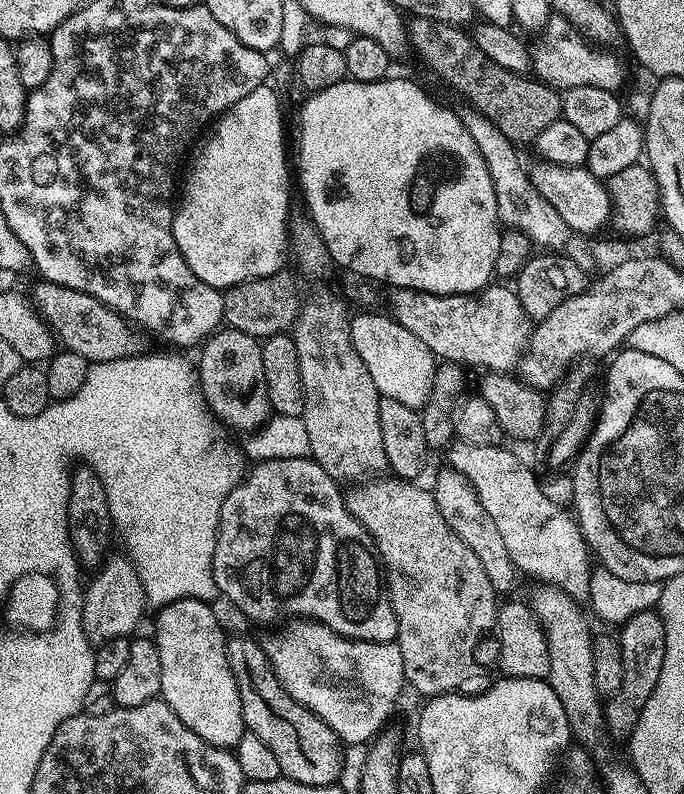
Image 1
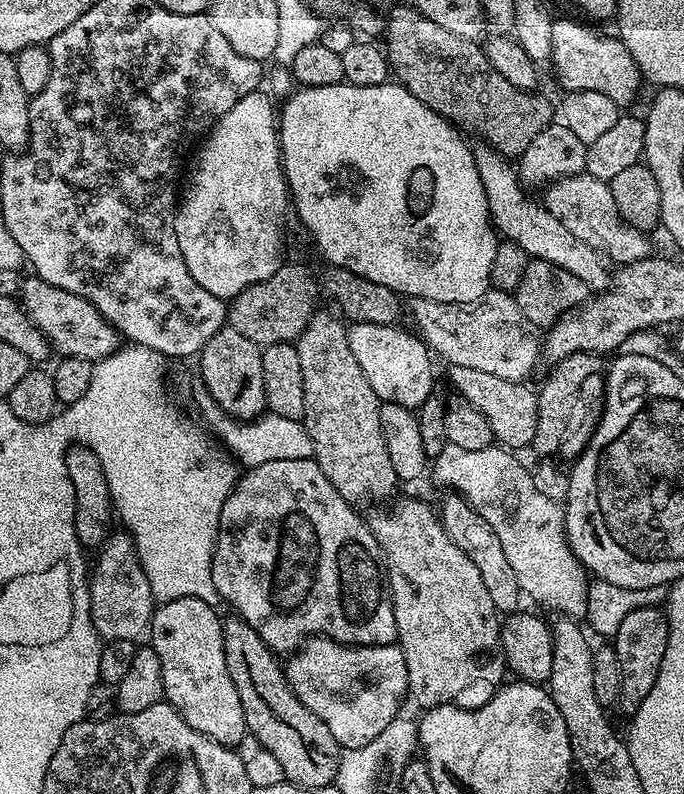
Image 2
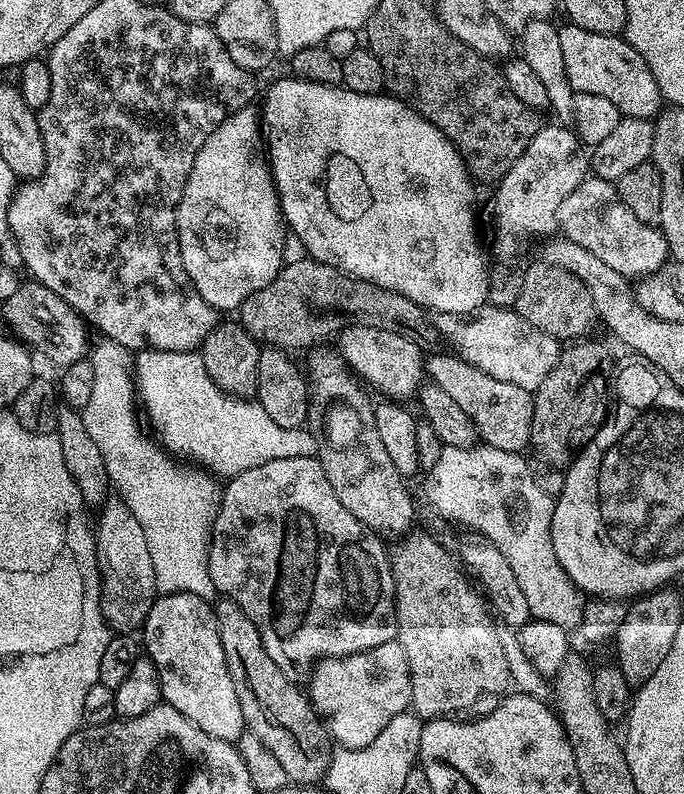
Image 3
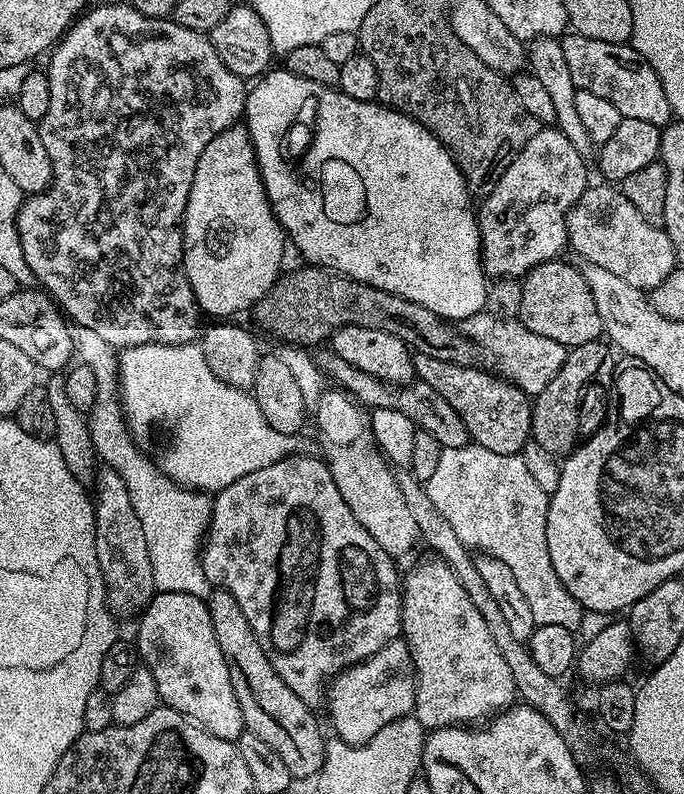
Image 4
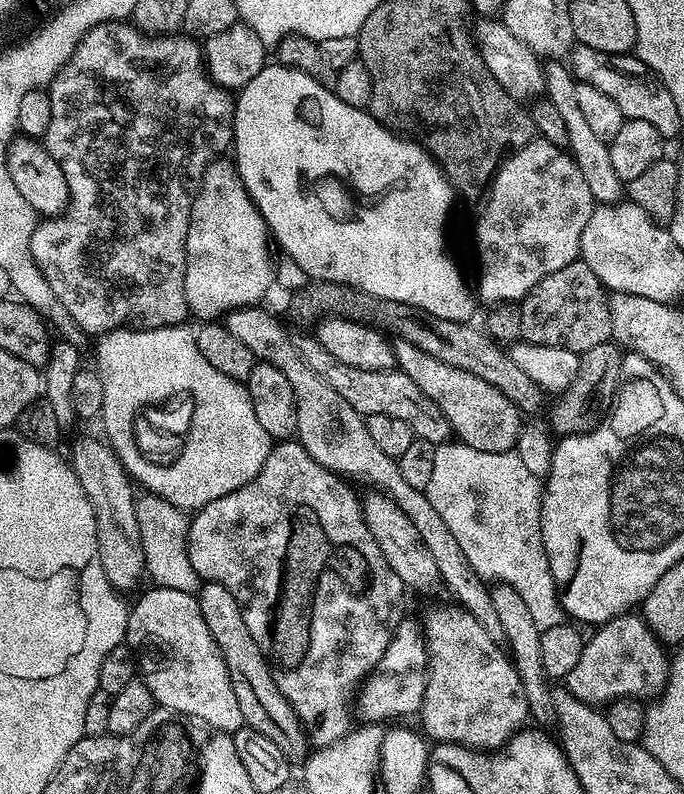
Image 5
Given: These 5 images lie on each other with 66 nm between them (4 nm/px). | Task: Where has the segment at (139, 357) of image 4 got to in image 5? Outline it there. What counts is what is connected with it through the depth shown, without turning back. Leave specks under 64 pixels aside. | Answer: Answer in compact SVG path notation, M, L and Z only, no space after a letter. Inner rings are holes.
M125 326L103 333L99 340L94 361L94 367L102 378L102 410L99 419L104 420L106 443L116 451L119 459L124 457L124 424L128 424L128 416L132 416L132 408L136 408L136 404L144 404L144 400L160 400L160 396L168 396L168 392L180 392L180 388L192 388L192 392L196 392L196 404L200 404L200 408L196 408L196 424L192 424L192 440L188 440L188 452L184 452L184 460L180 460L176 468L152 468L152 464L144 464L144 460L128 460L125 470L133 481L139 485L145 484L149 493L161 496L175 508L199 510L214 502L214 498L222 498L222 494L230 494L246 486L246 482L250 482L250 478L262 470L272 449L273 438L266 434L266 430L262 430L247 387L241 381L226 378L222 370L214 370L214 366L202 358L202 350L198 350L193 329L177 326L135 330Z

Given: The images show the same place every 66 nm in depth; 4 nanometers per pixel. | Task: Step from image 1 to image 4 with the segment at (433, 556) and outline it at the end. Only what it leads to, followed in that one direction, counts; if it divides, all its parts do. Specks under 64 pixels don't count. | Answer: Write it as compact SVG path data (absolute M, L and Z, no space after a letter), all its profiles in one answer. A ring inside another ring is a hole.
M431 559L424 560L421 564L414 565L408 573L403 573L400 594L400 630L403 639L408 642L416 667L414 715L426 730L468 726L473 722L483 721L505 708L513 707L518 696L515 671L506 666L502 650L494 646L494 638L490 638L490 626L486 626L486 618L482 618L478 606L470 602L466 590L462 590L462 582L454 578L454 570L450 570L450 566L446 566L442 559Z

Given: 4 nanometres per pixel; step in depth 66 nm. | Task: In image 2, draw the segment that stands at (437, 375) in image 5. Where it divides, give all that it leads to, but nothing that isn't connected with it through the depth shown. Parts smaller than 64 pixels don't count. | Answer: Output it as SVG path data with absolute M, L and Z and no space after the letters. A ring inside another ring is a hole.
M451 366L447 369L448 376L461 400L471 404L486 418L495 439L501 445L516 450L519 444L531 445L538 427L537 393L528 389L527 383L518 380L498 378L494 374L486 374L482 370L470 370L470 366Z

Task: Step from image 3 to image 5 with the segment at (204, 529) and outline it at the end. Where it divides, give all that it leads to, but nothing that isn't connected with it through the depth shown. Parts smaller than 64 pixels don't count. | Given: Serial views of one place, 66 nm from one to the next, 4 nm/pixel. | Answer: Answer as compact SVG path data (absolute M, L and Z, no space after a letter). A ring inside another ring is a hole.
M144 494L137 499L136 513L142 534L142 550L144 551L147 579L149 581L152 579L151 583L157 588L199 593L202 581L194 570L194 566L190 566L190 554L188 553L190 520L185 509L175 508L161 496Z

